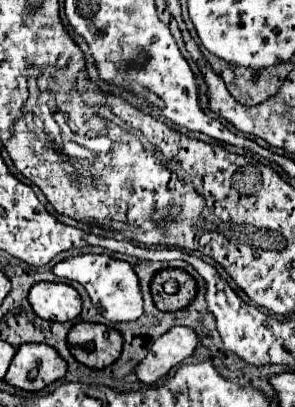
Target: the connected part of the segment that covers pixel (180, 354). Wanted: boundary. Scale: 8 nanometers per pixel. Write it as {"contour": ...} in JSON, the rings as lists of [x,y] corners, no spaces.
{"contour":[[[172,327],[160,339],[154,341],[150,353],[138,363],[136,375],[142,383],[156,383],[166,377],[168,371],[188,359],[196,345],[200,343],[198,335],[190,327]]]}

